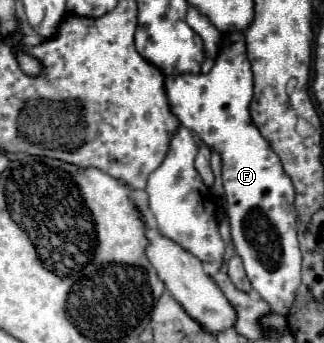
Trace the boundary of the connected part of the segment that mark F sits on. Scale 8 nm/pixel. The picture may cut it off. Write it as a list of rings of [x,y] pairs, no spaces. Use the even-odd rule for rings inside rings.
[[[245,41],[243,49],[225,47],[219,51],[215,67],[207,75],[165,77],[165,89],[171,111],[181,125],[193,131],[211,151],[221,155],[225,208],[231,221],[235,251],[243,259],[253,289],[273,311],[287,315],[301,283],[301,249],[293,205],[295,191],[279,157],[251,121],[249,103],[253,99],[253,71],[245,53]]]

